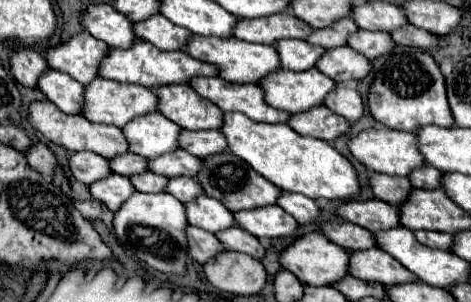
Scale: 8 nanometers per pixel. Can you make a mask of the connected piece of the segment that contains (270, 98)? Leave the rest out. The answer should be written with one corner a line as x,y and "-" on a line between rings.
279,69
265,75
259,81
259,87
263,87
267,105
289,113
301,113
315,105
323,105
325,95
335,89
335,81
317,69
299,73

